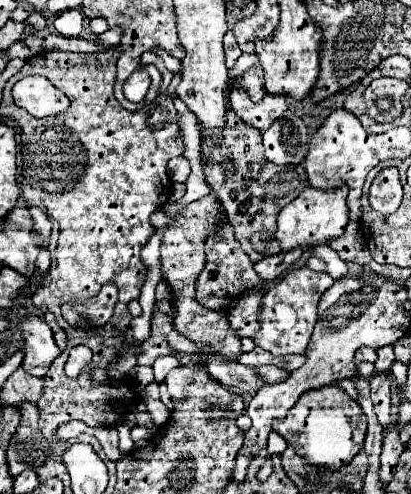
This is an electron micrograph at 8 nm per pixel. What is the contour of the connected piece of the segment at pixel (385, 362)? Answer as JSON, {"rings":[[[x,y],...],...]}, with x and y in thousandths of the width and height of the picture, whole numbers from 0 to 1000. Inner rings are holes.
{"rings":[[[942,698],[942,702],[927,702],[922,711],[917,711],[917,731],[912,731],[912,751],[942,751],[951,739],[956,739],[956,731],[961,731],[961,719],[956,719],[956,702],[951,698]]]}

